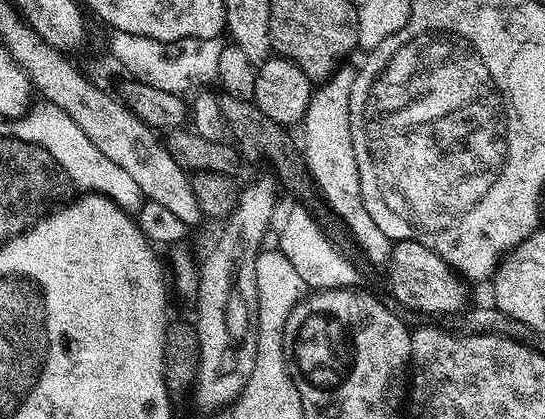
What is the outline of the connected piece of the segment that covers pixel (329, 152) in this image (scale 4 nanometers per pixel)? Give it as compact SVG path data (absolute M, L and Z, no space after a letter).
M341 66L326 81L323 81L312 92L302 119L304 128L304 152L302 159L307 172L312 177L313 185L324 195L323 203L331 213L341 220L352 231L352 238L357 241L366 238L369 242L380 242L385 239L382 230L374 226L374 218L366 214L366 206L362 202L362 190L358 182L358 162L354 162L354 142L350 142L350 118L348 117L348 98L352 85L353 69Z

